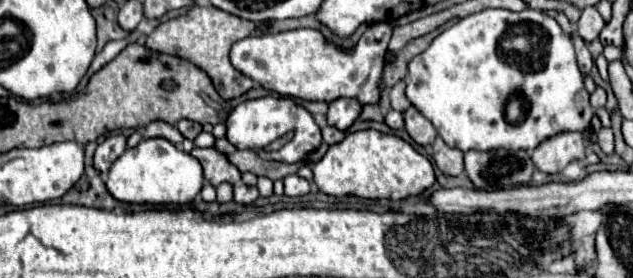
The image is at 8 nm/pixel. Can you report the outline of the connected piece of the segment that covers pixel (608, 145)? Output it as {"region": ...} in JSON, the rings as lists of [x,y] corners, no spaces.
{"region":[[[601,127],[597,137],[599,137],[599,147],[605,153],[613,153],[613,131],[611,131],[611,127]]]}

